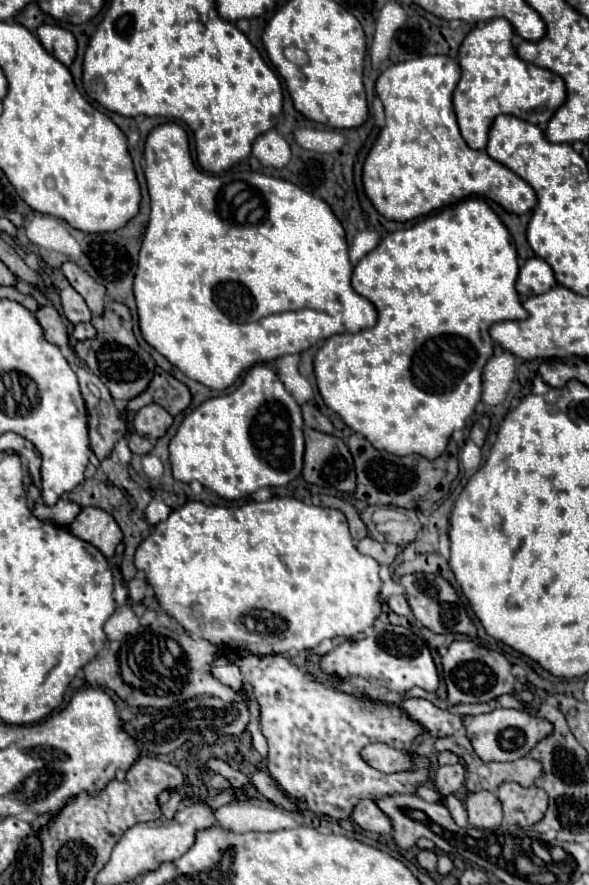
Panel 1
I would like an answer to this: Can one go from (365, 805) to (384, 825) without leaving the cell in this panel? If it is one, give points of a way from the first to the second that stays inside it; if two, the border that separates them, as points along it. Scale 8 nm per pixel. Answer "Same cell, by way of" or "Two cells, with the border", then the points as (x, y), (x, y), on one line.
Same cell, by way of (368, 821)

